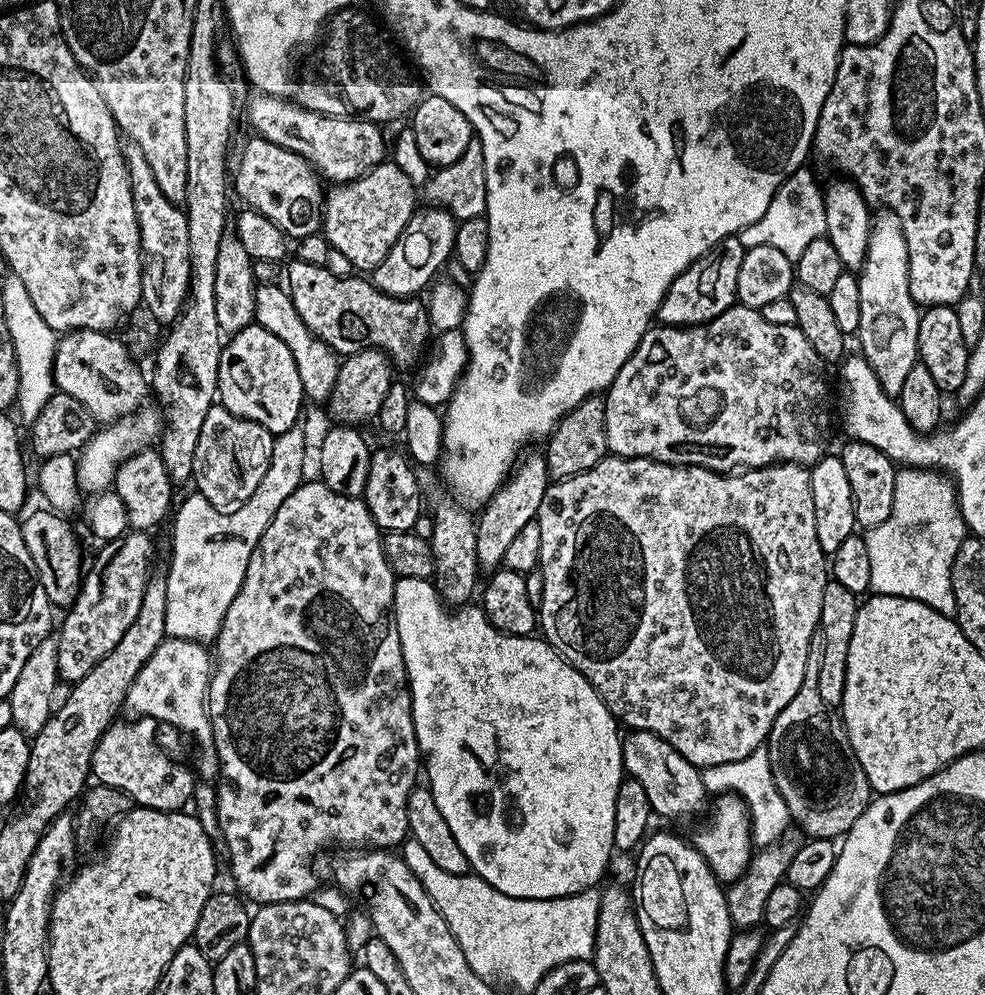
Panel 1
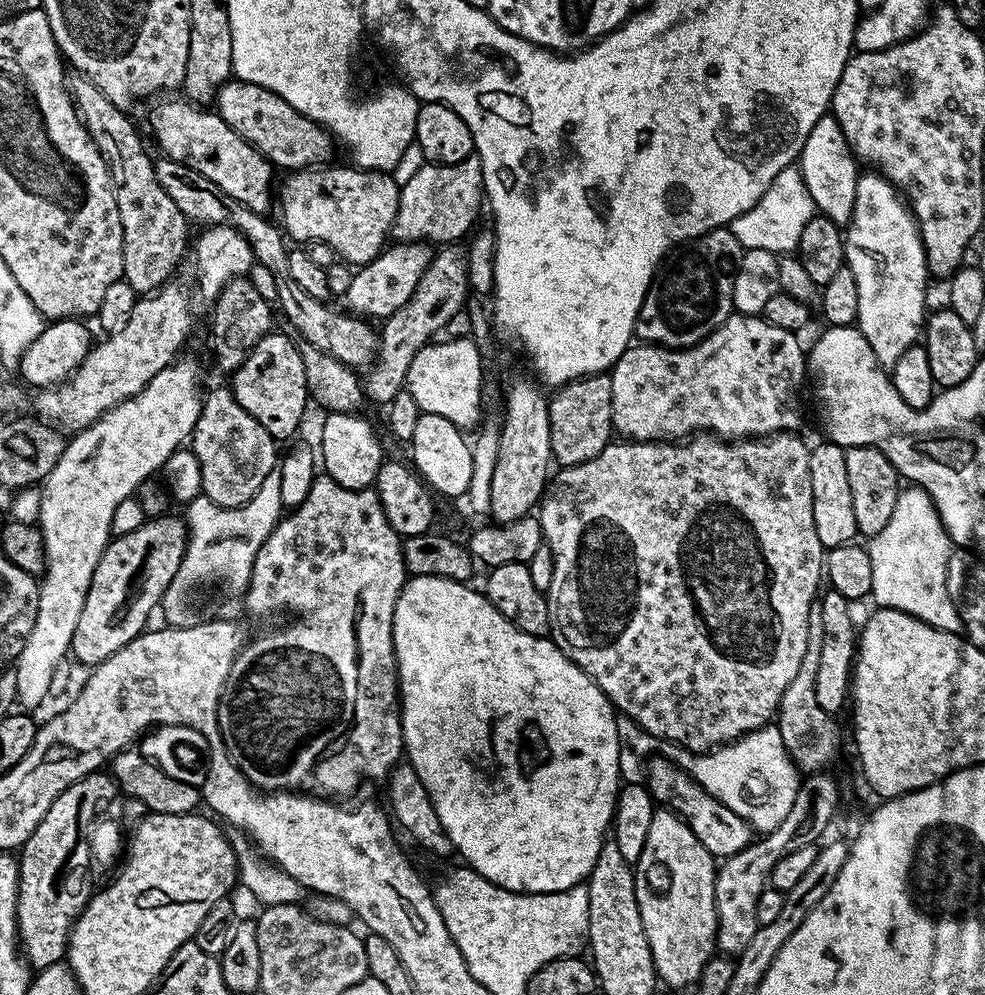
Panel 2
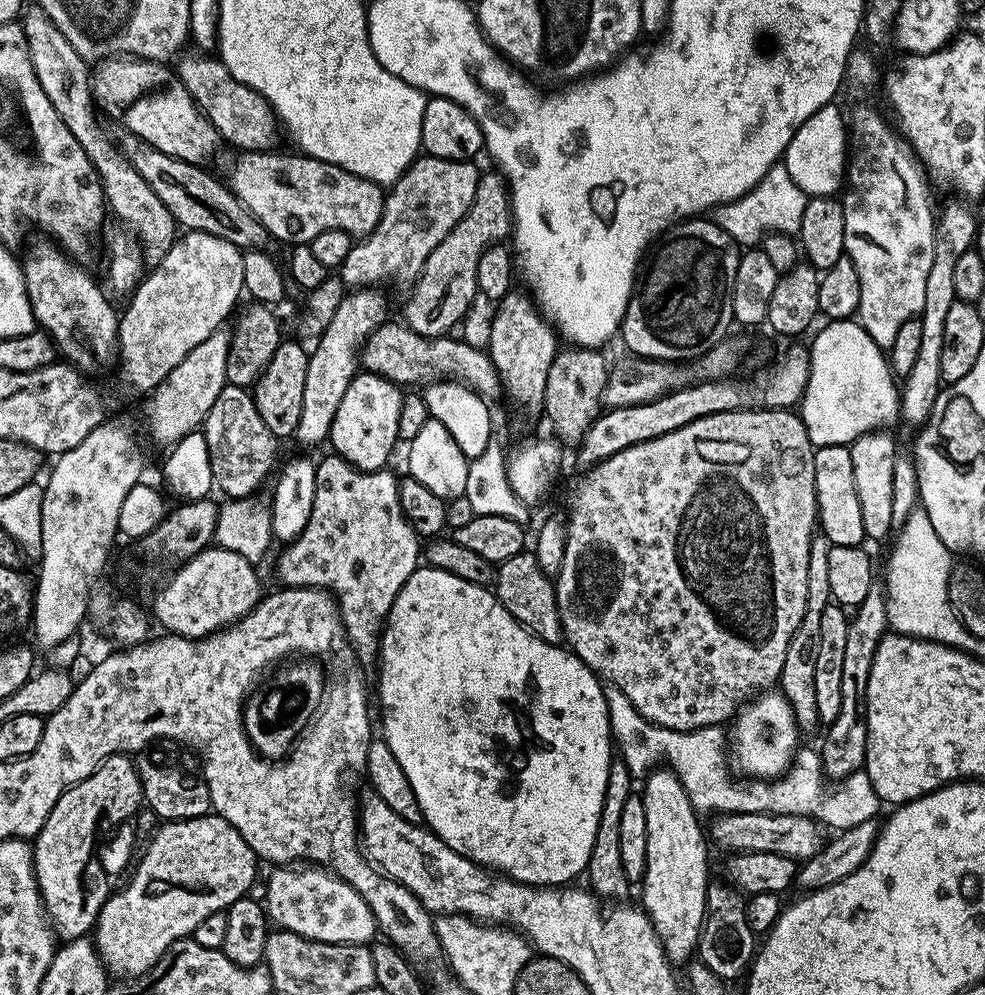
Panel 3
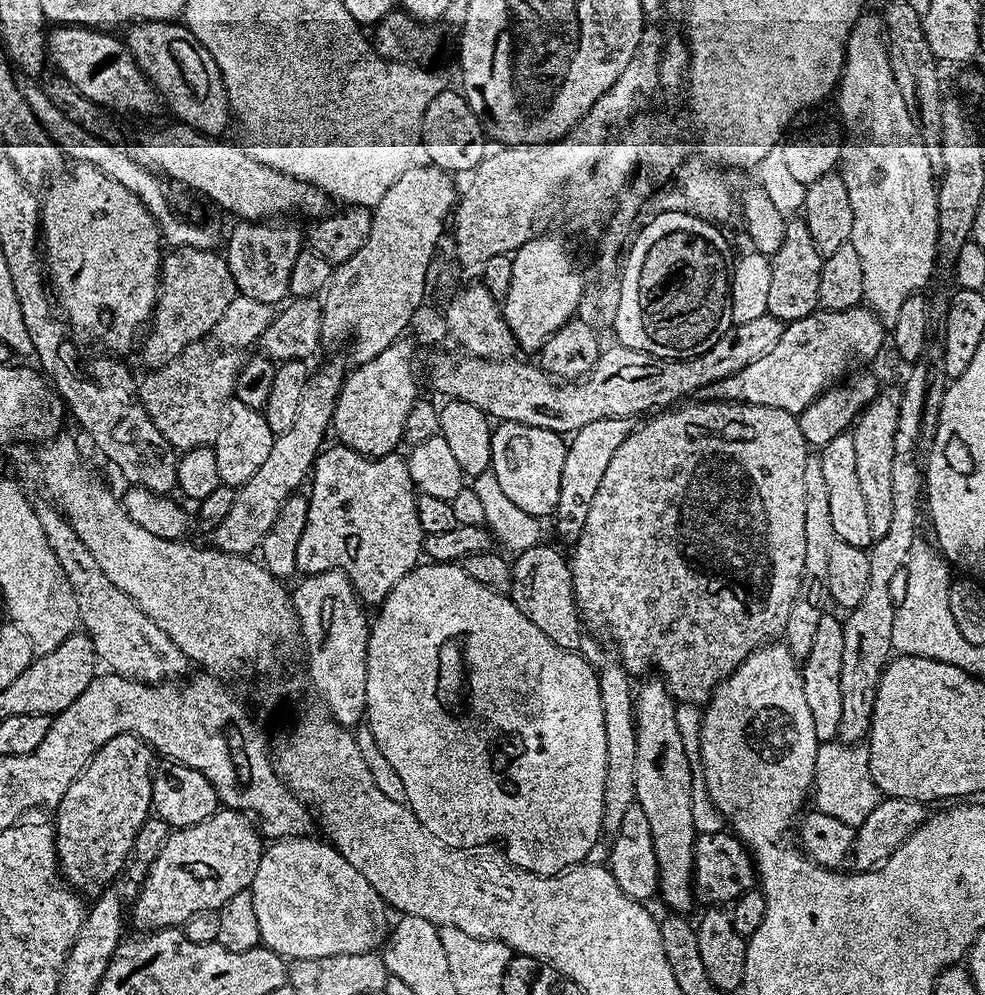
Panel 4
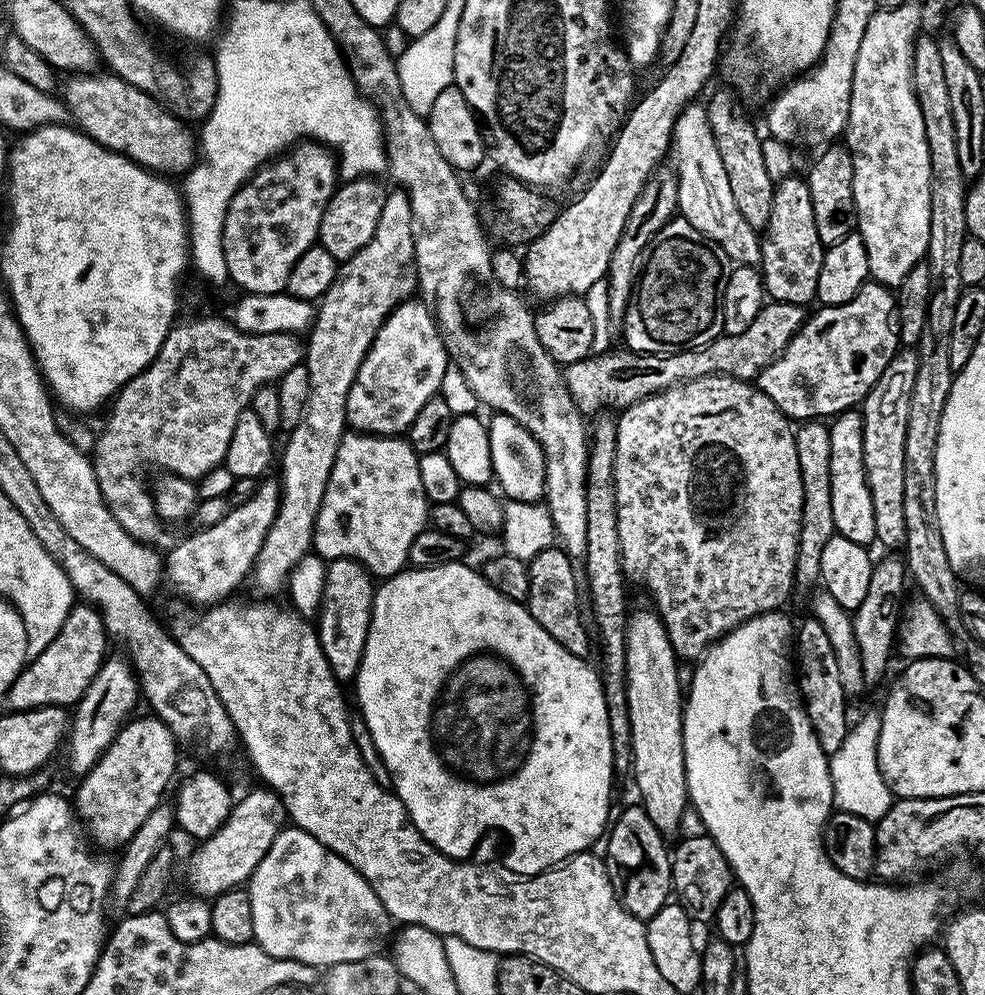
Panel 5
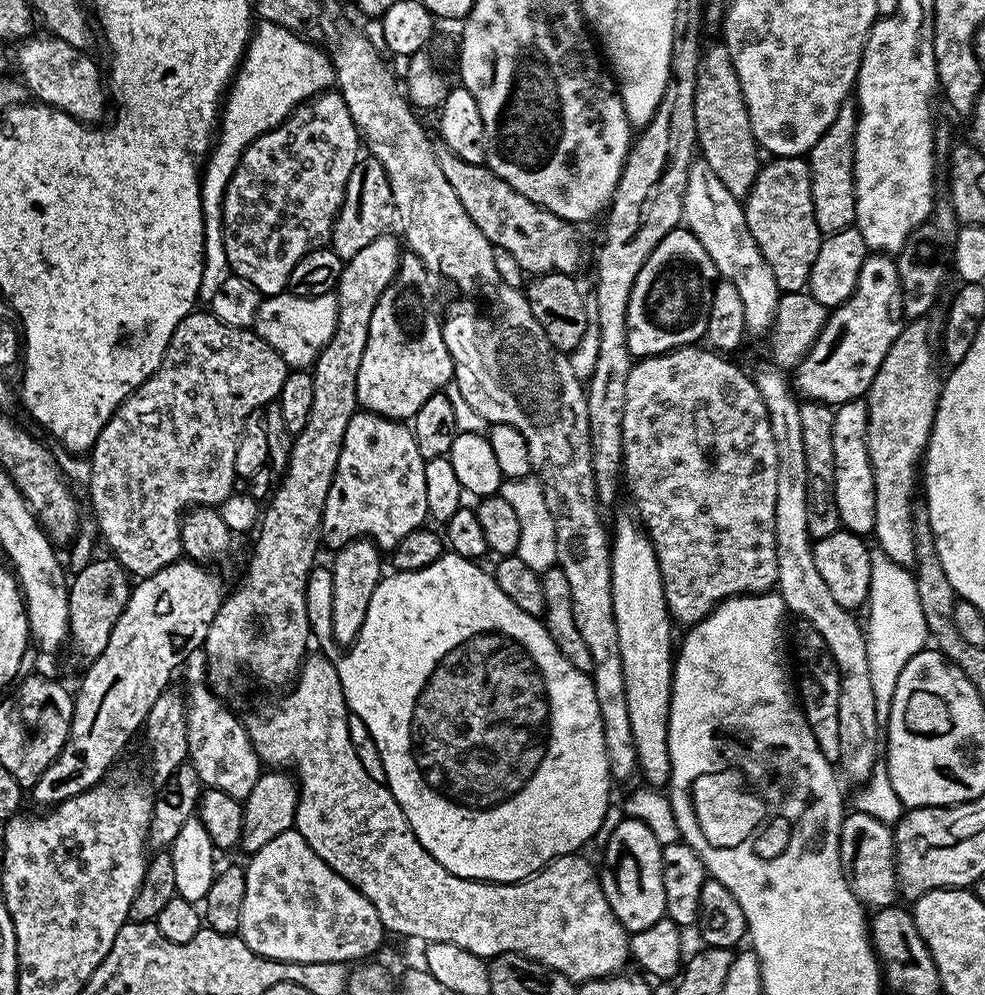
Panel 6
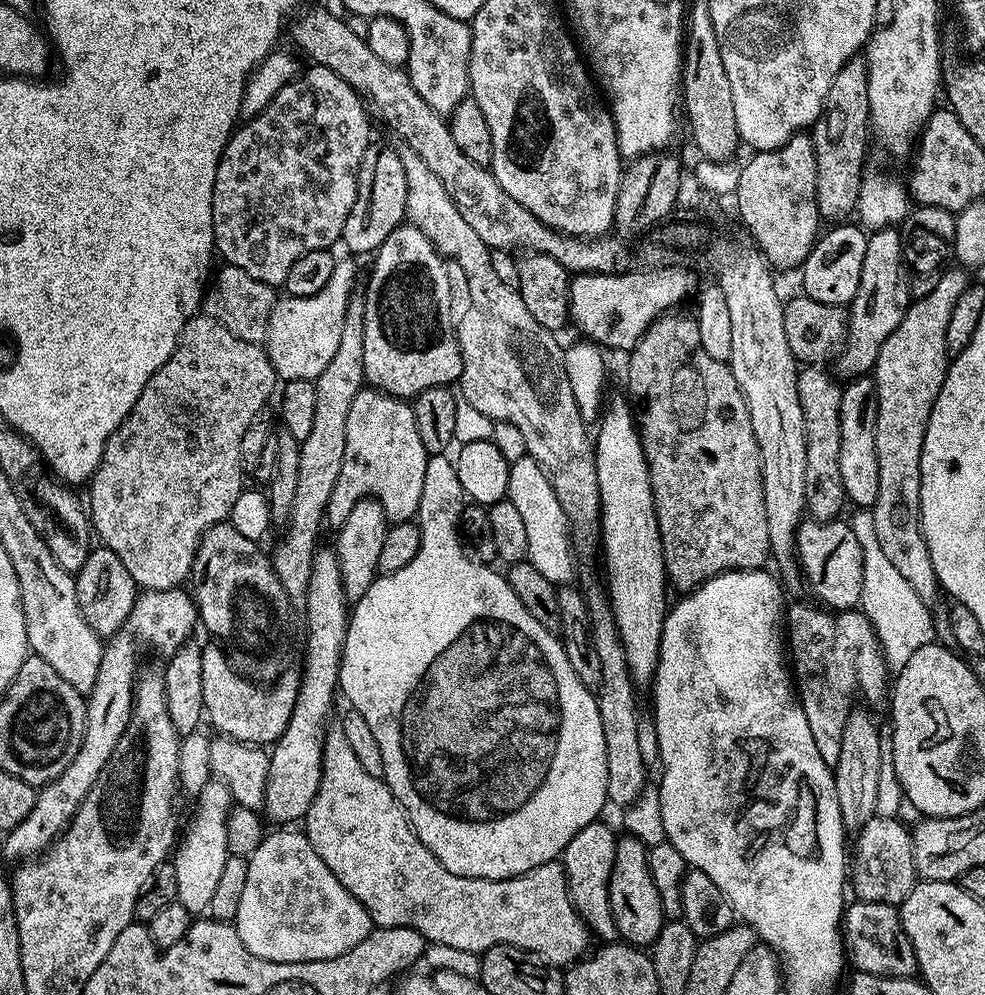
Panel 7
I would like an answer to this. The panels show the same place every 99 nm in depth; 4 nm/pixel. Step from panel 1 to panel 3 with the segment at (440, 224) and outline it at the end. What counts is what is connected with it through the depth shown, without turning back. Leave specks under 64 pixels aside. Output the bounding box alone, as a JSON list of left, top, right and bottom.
[294,287,389,444]

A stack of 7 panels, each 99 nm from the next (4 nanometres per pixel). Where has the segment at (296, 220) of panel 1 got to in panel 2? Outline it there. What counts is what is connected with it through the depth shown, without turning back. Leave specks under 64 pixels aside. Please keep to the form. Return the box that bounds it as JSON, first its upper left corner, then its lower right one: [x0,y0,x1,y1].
[148,98,274,213]

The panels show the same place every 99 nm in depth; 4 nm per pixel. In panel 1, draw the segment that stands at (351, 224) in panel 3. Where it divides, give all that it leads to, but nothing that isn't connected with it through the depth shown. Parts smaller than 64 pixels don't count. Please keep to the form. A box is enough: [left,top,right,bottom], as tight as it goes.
[322,162,418,269]

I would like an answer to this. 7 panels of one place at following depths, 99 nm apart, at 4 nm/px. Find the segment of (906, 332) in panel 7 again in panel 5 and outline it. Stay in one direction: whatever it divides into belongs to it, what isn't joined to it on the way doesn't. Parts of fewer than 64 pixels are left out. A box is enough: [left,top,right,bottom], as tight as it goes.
[862,351,918,550]

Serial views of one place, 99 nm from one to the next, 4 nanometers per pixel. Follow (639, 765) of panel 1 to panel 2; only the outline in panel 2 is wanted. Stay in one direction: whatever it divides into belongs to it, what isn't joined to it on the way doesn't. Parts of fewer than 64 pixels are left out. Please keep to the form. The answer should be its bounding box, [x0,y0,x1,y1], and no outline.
[646,758,754,858]

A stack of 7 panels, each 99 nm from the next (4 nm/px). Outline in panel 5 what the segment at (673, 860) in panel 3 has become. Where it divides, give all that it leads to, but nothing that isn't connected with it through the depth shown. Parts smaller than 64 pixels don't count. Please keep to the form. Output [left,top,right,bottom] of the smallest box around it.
[626,608,689,838]

